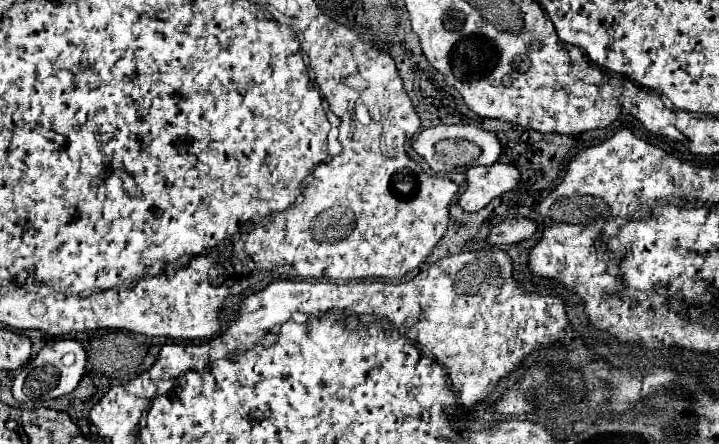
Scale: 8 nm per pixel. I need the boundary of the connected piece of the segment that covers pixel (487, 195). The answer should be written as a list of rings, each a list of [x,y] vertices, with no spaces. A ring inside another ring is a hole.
[[[494,163],[488,167],[470,167],[466,171],[466,191],[460,195],[458,205],[464,211],[480,211],[498,195],[516,189],[520,171],[514,165]]]

